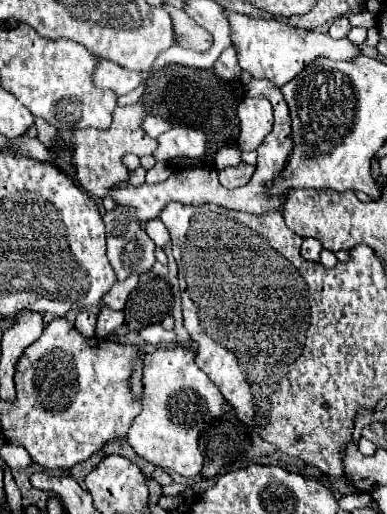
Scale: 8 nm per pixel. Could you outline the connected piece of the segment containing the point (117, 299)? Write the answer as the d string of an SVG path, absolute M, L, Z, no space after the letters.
M136 274L128 276L128 278L122 280L122 282L116 282L116 284L110 288L110 292L102 298L104 304L110 306L112 310L124 310L126 298L128 298L128 294L134 290L136 284L138 284L138 276L136 276Z

